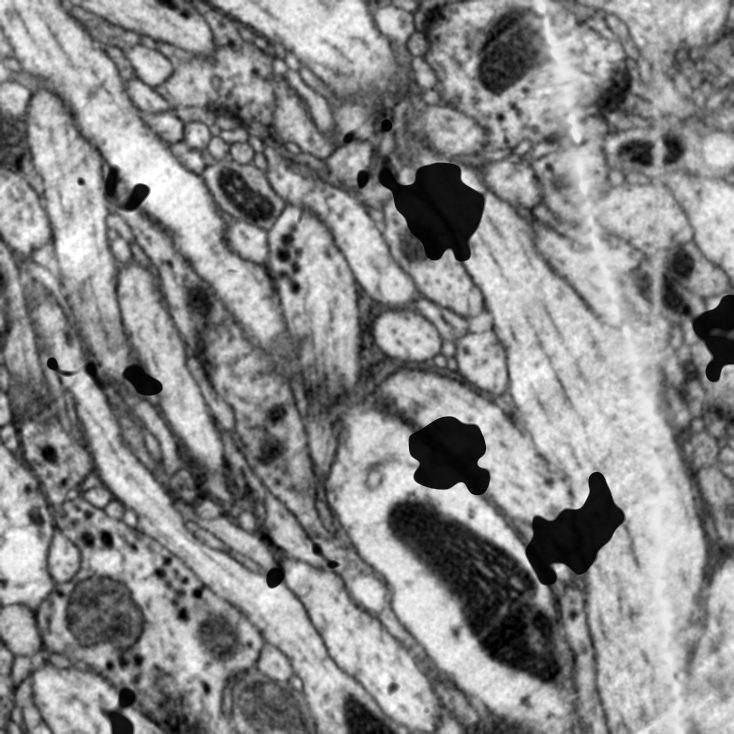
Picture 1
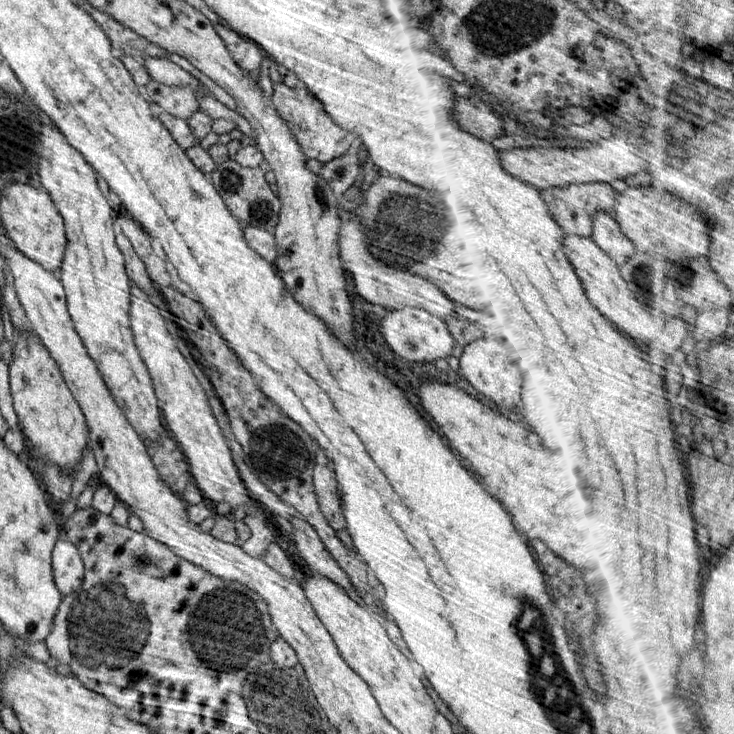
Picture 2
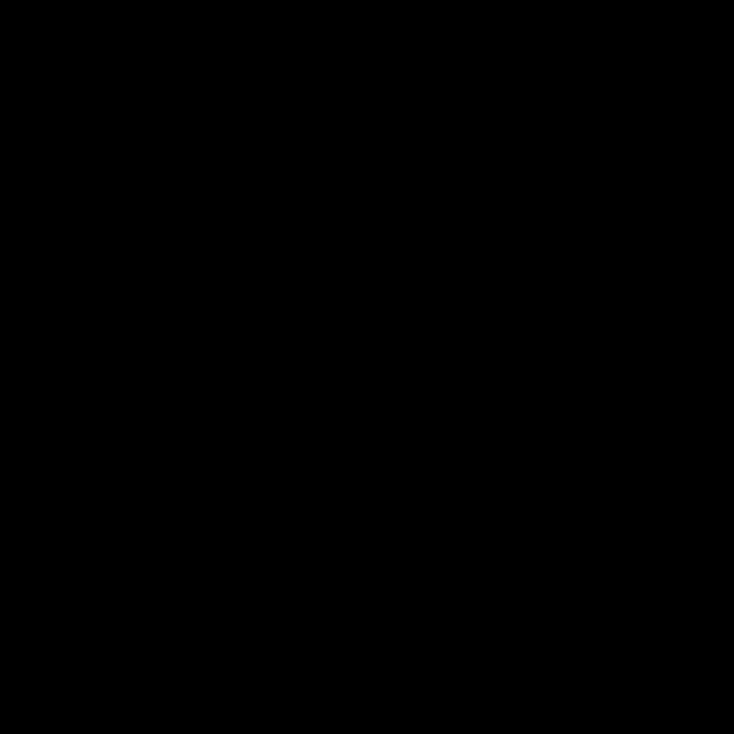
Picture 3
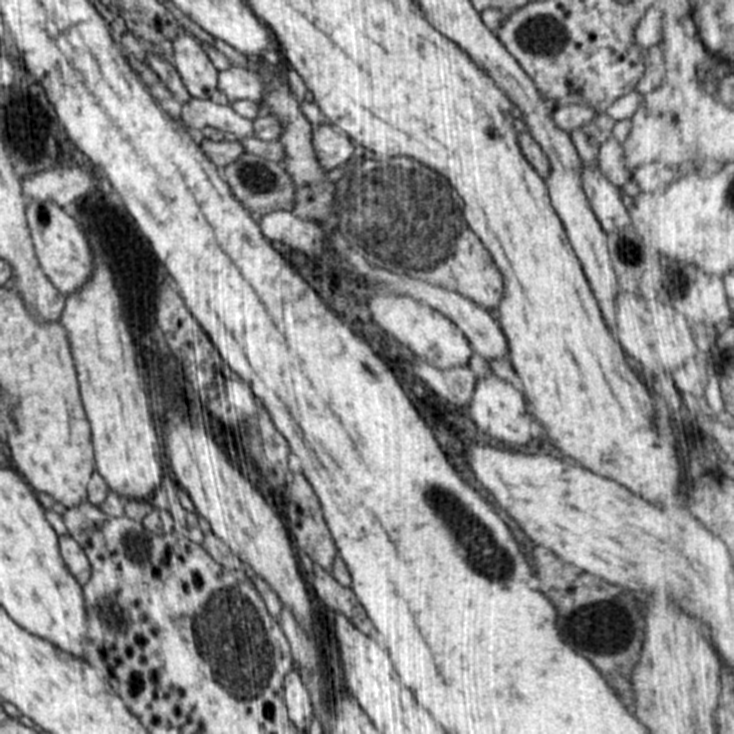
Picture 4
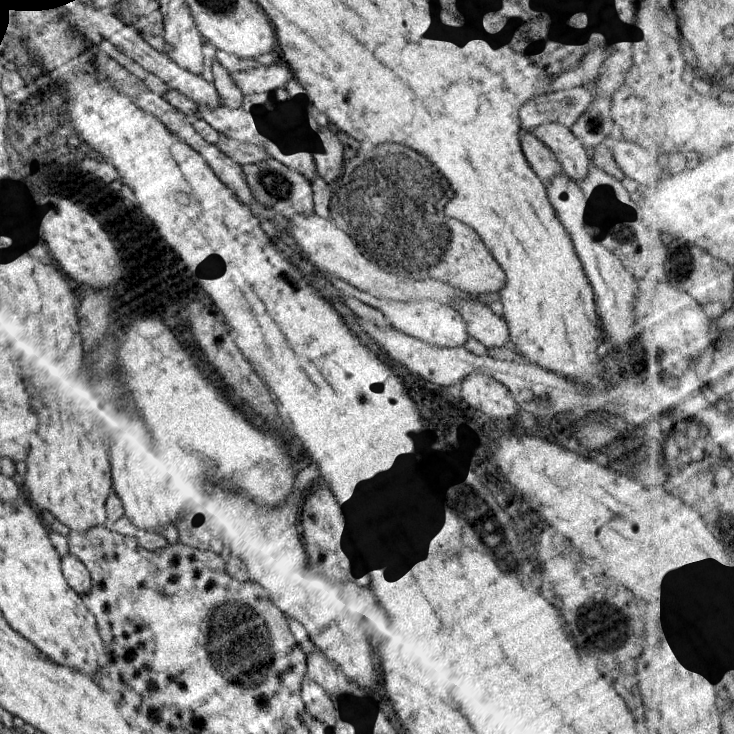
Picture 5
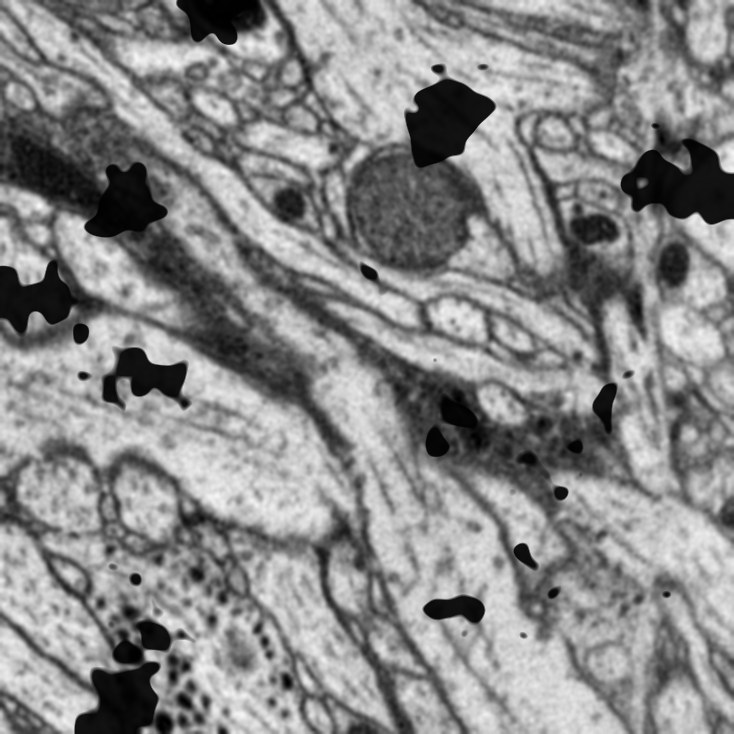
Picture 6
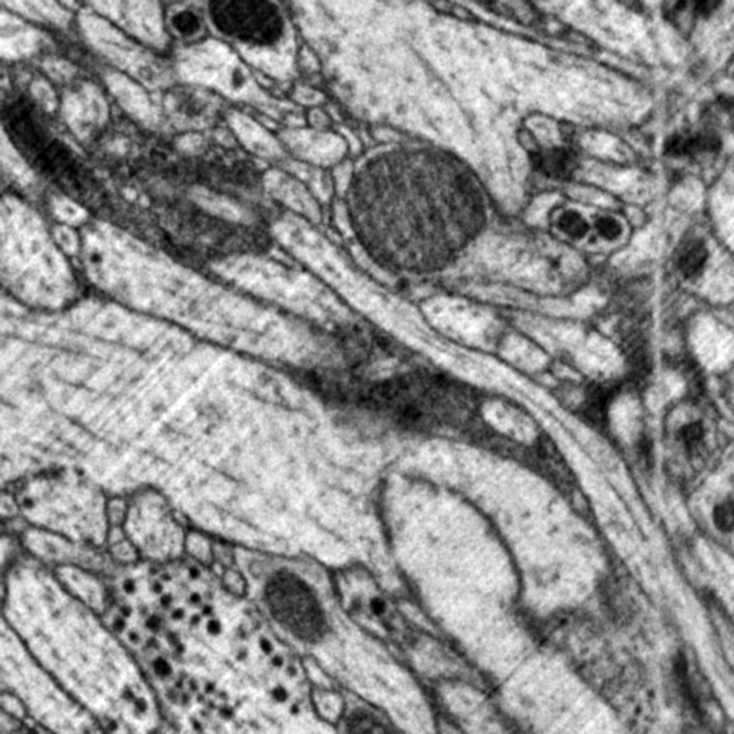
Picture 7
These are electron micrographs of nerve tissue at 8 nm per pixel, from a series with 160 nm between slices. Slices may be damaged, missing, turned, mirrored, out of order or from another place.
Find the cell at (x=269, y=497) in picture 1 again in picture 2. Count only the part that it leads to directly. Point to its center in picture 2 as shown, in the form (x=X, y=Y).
(x=311, y=549)

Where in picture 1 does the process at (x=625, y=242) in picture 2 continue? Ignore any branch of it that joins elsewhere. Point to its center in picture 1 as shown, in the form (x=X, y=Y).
(x=616, y=256)

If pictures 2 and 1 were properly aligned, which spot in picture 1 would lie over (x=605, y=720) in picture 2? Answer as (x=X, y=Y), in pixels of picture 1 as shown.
(x=611, y=711)

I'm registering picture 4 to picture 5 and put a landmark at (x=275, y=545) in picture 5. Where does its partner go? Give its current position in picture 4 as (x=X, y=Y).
(x=274, y=545)

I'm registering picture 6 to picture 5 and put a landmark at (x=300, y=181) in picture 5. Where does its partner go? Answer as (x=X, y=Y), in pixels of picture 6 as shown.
(x=305, y=193)

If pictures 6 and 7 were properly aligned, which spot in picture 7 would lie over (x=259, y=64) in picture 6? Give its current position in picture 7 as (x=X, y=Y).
(x=262, y=67)

